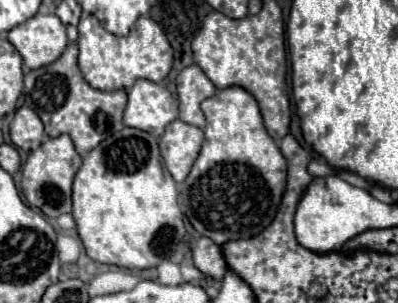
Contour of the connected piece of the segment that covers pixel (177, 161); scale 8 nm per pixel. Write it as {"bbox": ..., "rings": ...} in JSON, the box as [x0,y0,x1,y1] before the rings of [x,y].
{"bbox":[159,119,203,183],"rings":[[[175,119],[165,129],[163,137],[159,139],[161,157],[177,183],[185,181],[185,177],[189,175],[199,155],[201,143],[203,143],[203,131],[181,119]]]}

